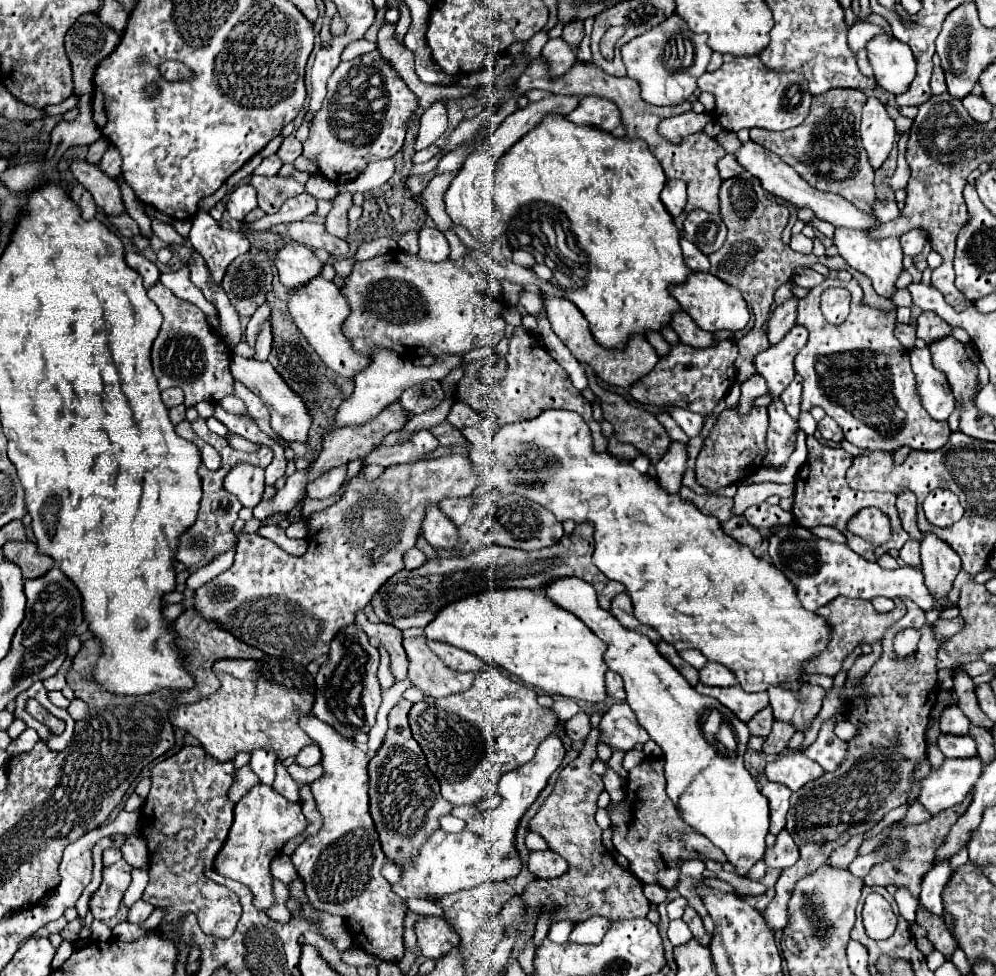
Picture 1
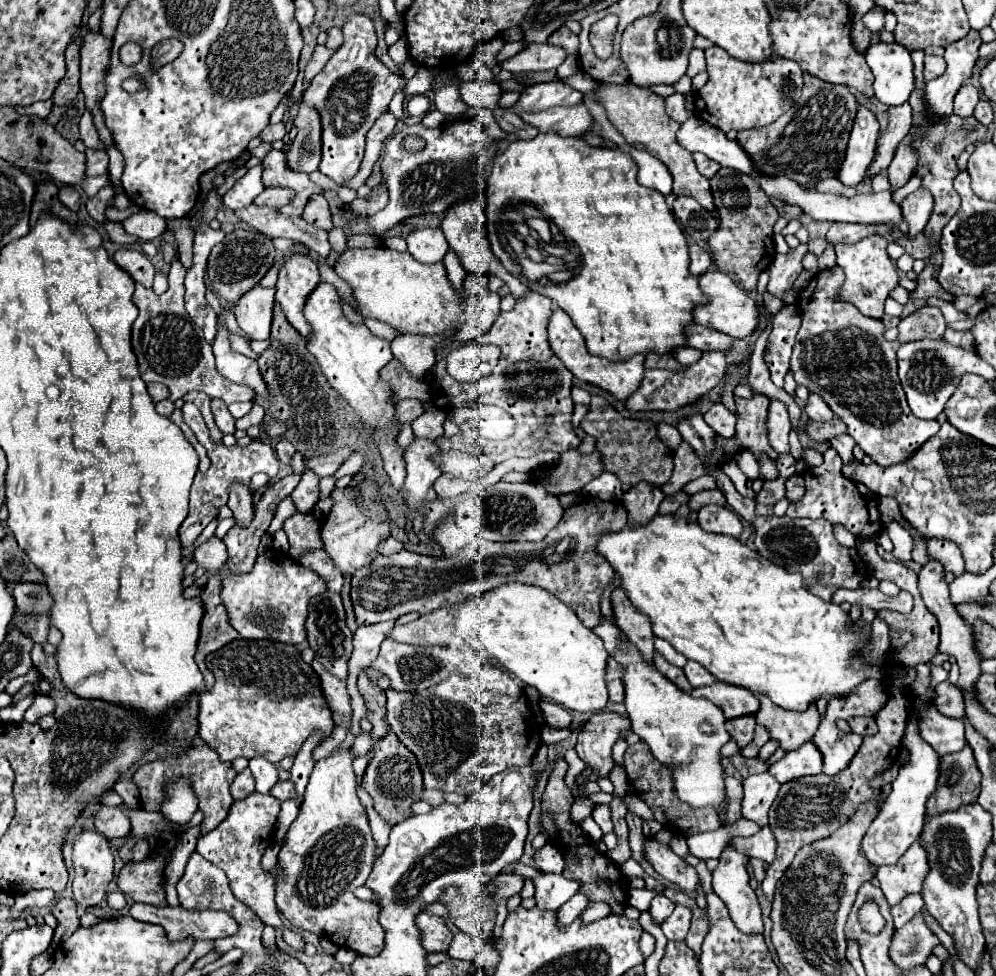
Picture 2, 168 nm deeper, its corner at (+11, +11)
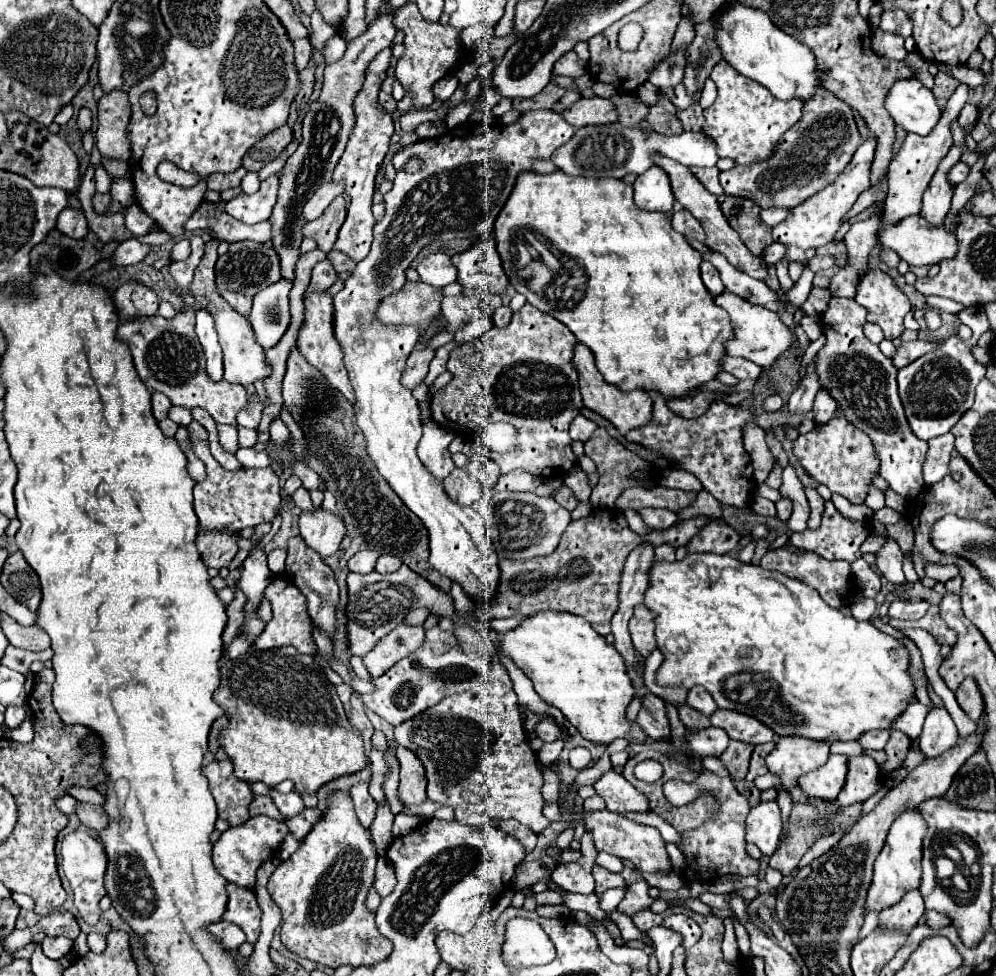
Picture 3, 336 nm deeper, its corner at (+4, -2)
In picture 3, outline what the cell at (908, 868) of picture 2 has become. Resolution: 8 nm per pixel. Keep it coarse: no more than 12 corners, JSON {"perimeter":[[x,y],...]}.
{"perimeter":[[907,891],[885,907],[879,923],[913,929],[925,913],[923,897]]}

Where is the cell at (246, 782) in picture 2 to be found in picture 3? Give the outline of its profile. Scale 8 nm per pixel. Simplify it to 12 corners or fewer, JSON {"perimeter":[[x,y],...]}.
{"perimeter":[[255,795],[249,813],[285,819],[273,801],[265,795]]}

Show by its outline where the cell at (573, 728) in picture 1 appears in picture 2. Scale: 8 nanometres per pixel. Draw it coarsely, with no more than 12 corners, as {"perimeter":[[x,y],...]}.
{"perimeter":[[540,700],[544,722],[570,728],[570,714],[556,702]]}

